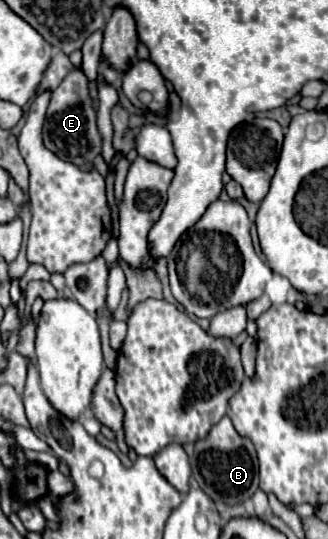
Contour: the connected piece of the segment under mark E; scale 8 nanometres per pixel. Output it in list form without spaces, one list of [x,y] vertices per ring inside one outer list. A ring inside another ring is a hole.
[[[73,68],[63,82],[51,92],[51,102],[47,108],[45,124],[43,124],[43,142],[45,146],[59,154],[71,156],[71,162],[83,170],[95,170],[95,158],[101,156],[101,134],[97,130],[95,118],[95,98],[91,96],[91,84],[83,72],[83,68]]]

